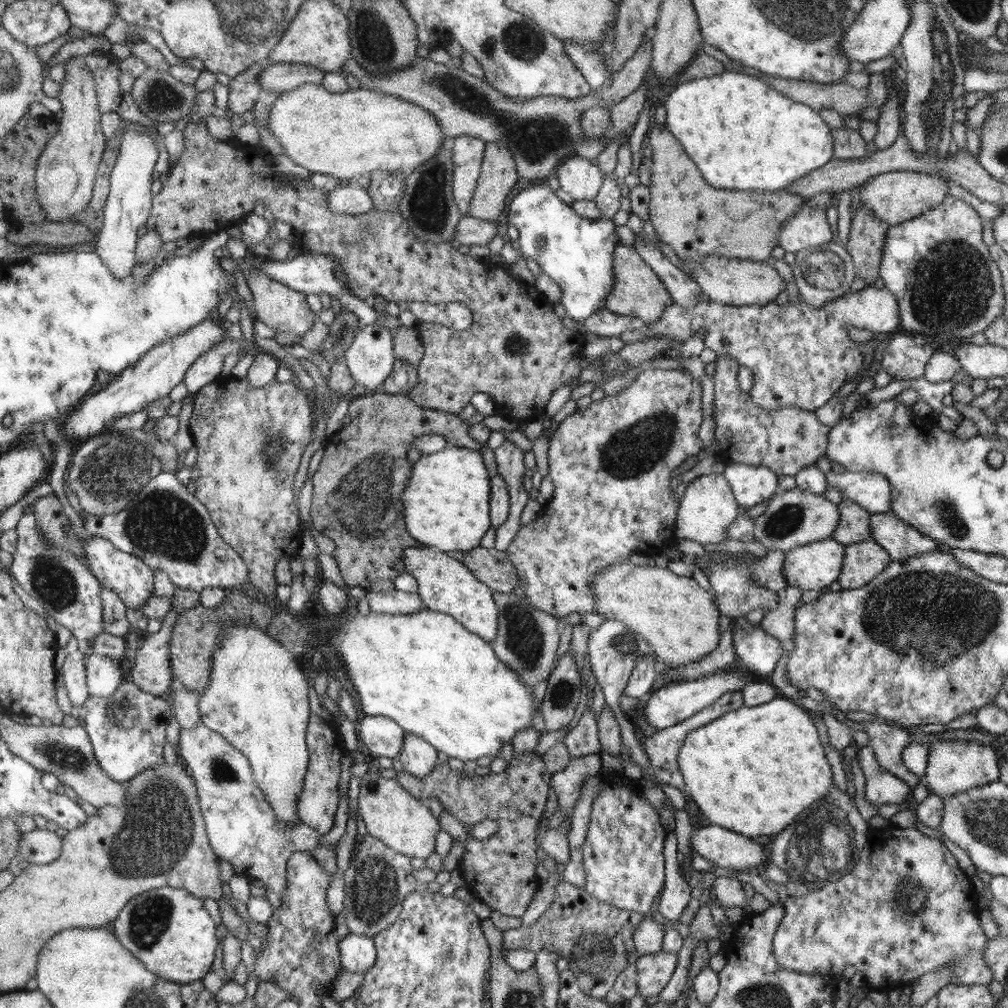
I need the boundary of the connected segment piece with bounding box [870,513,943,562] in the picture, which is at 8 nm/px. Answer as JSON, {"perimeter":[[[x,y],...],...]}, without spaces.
{"perimeter":[[[889,513],[870,514],[870,536],[894,562],[943,549],[928,535],[922,535],[918,529]]]}

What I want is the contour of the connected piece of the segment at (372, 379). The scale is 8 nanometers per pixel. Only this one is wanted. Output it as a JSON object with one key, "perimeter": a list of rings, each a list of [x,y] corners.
{"perimeter":[[[378,324],[364,325],[345,353],[344,364],[355,384],[377,392],[391,376],[395,362],[393,334]]]}

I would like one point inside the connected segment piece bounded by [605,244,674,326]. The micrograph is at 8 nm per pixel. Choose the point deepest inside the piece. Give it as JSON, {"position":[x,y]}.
{"position":[637,292]}

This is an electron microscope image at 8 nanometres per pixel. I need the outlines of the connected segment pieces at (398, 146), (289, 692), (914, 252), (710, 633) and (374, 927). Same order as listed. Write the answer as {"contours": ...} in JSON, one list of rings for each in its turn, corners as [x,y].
{"contours":[[[[302,84],[294,90],[284,92],[270,109],[266,128],[273,132],[283,146],[284,154],[296,164],[307,168],[312,174],[319,172],[344,183],[354,182],[358,176],[369,175],[378,170],[400,172],[405,176],[422,166],[422,162],[434,158],[434,154],[442,148],[442,142],[449,140],[434,114],[416,104],[364,88],[349,88],[346,92],[334,94],[318,84]]],[[[234,626],[222,632],[218,648],[212,656],[210,686],[200,694],[200,722],[204,727],[220,733],[228,743],[237,748],[249,760],[258,789],[266,799],[275,818],[288,829],[301,824],[297,812],[298,798],[309,762],[306,742],[310,704],[308,703],[307,671],[288,649],[256,626]]],[[[948,192],[946,199],[937,207],[887,228],[880,276],[898,301],[901,325],[905,331],[916,331],[916,334],[938,342],[952,338],[970,339],[973,334],[984,333],[1002,317],[1005,299],[1001,272],[988,250],[989,246],[982,241],[983,224],[984,219],[976,209]]],[[[630,561],[612,564],[610,568],[602,568],[602,572],[591,581],[590,592],[594,593],[596,613],[604,615],[606,620],[615,620],[630,627],[638,633],[654,649],[658,665],[679,667],[696,662],[718,648],[722,636],[720,632],[719,608],[712,601],[712,593],[699,585],[694,577],[678,576],[666,568],[657,566],[637,566]]],[[[370,833],[358,839],[361,844],[344,872],[344,923],[350,933],[373,939],[378,932],[386,931],[396,923],[404,898],[421,888],[421,884],[414,877],[410,857],[395,852]]]]}

